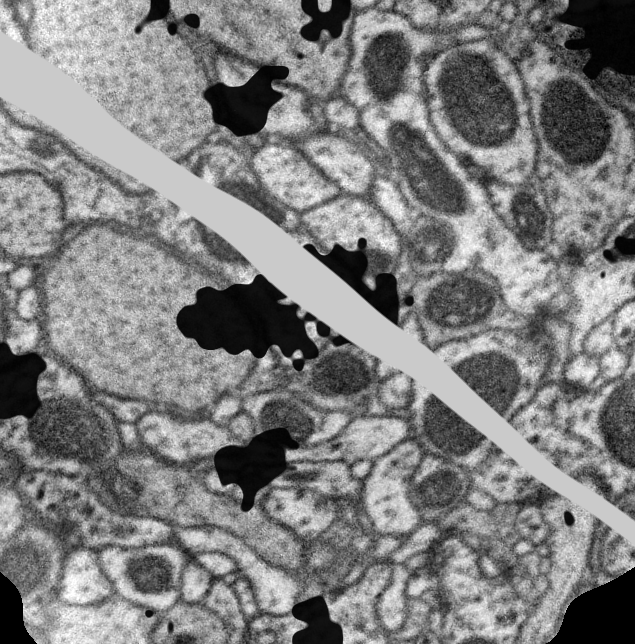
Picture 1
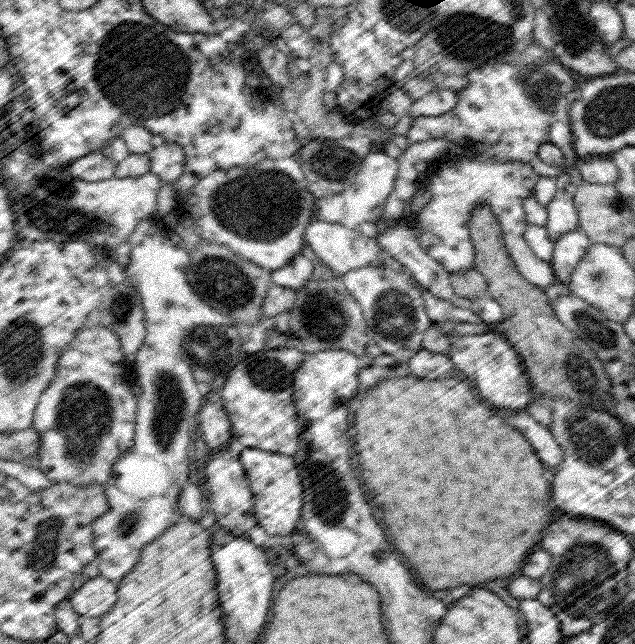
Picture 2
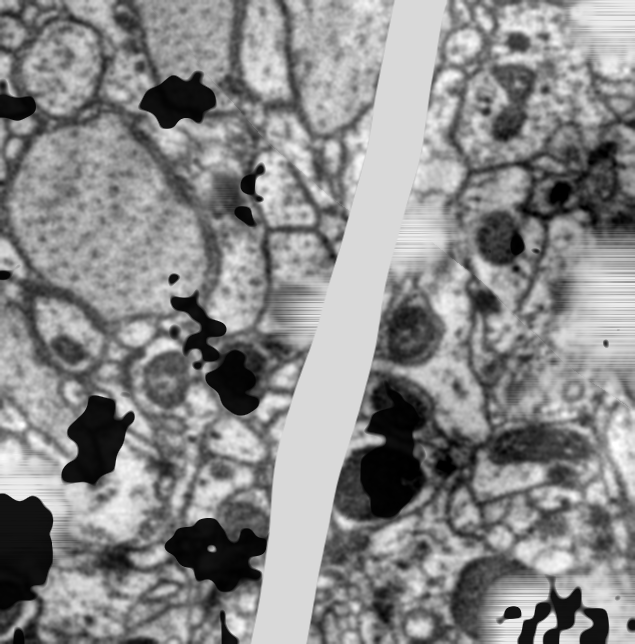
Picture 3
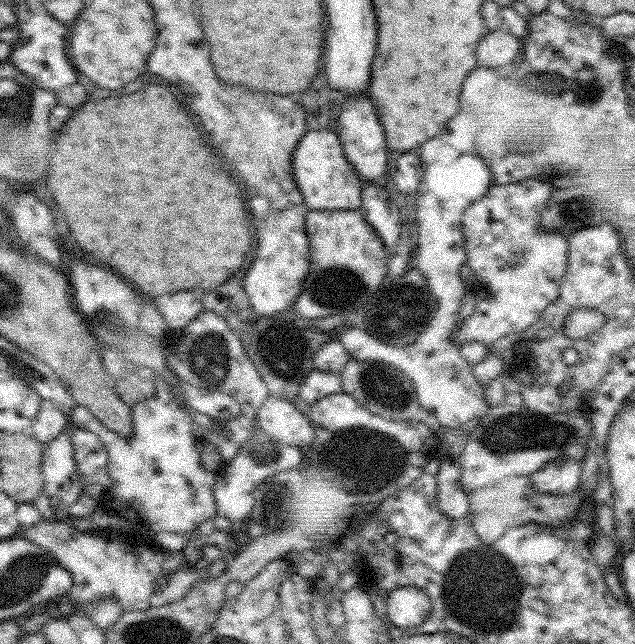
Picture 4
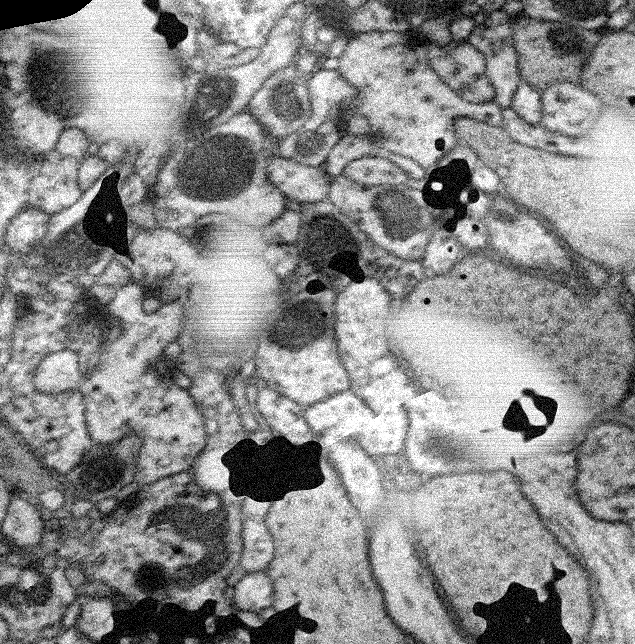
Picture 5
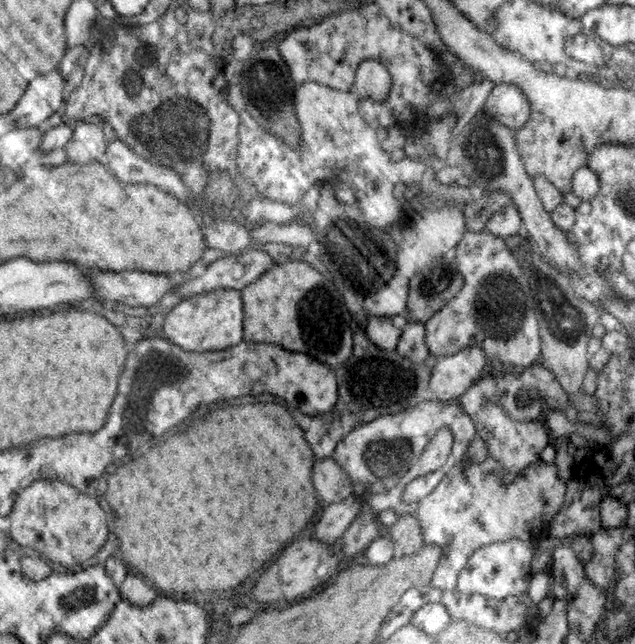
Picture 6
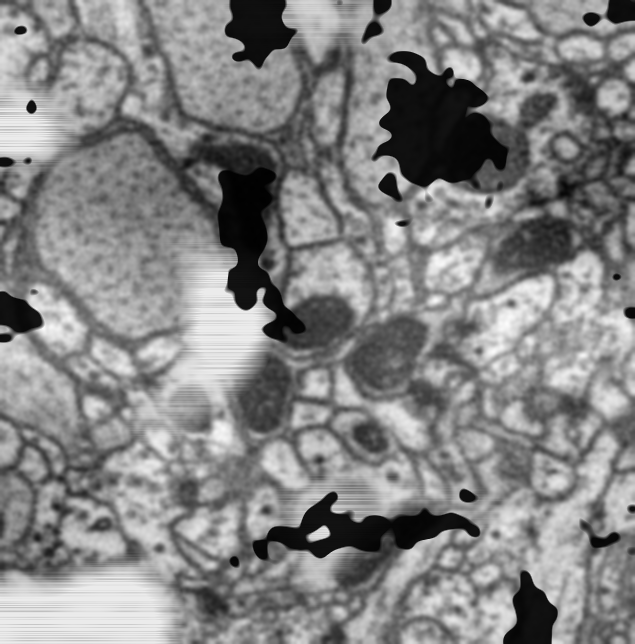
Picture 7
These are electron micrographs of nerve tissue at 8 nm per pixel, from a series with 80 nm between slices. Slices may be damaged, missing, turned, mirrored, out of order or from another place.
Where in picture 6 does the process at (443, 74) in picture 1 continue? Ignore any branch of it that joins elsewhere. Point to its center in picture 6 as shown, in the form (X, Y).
(339, 147)

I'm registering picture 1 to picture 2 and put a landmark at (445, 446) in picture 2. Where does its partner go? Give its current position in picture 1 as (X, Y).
(164, 344)

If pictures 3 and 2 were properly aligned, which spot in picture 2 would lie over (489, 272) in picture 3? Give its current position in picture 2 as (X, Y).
(98, 374)

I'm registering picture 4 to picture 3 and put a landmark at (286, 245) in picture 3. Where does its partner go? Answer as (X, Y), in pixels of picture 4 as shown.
(329, 229)

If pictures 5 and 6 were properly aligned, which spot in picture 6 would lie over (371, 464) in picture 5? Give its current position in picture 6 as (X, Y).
(165, 302)

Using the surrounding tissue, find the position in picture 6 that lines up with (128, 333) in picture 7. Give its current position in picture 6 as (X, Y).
(304, 511)

